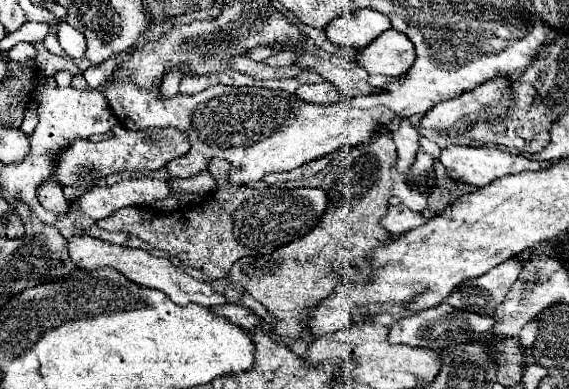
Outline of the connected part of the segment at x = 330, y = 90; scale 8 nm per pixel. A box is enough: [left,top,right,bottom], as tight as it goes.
[297,82,339,104]

